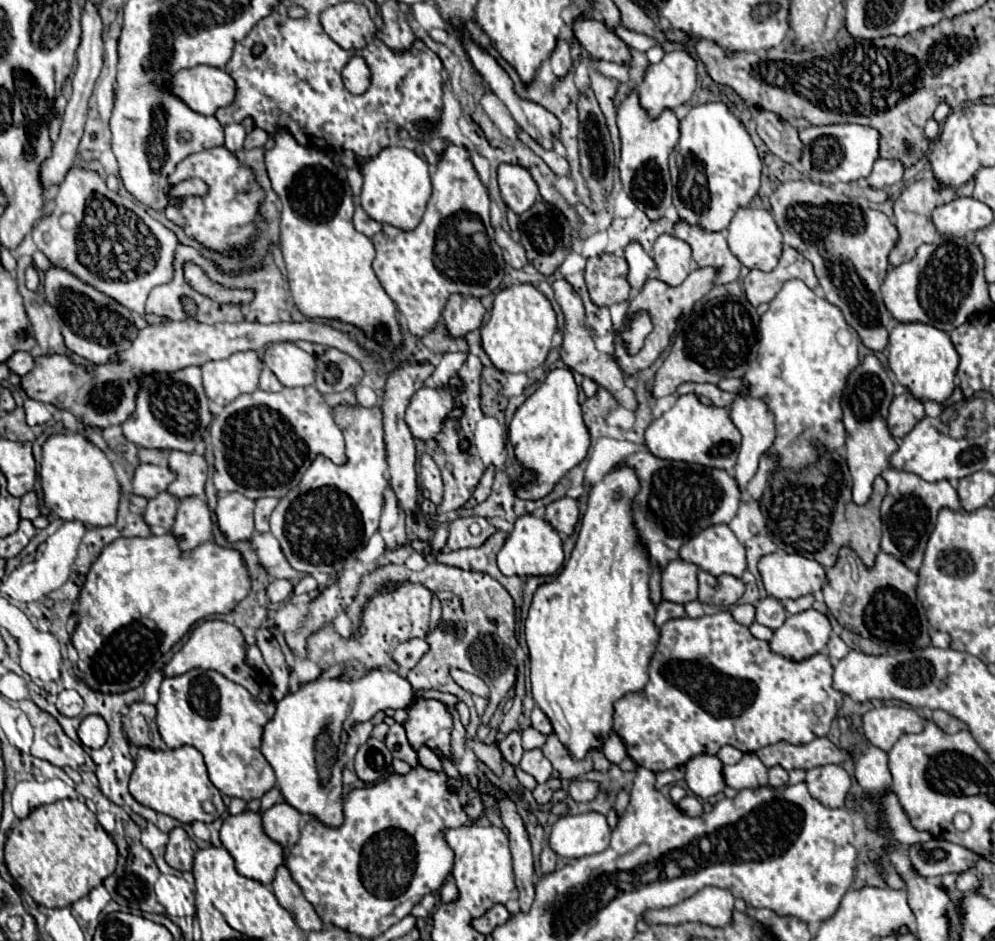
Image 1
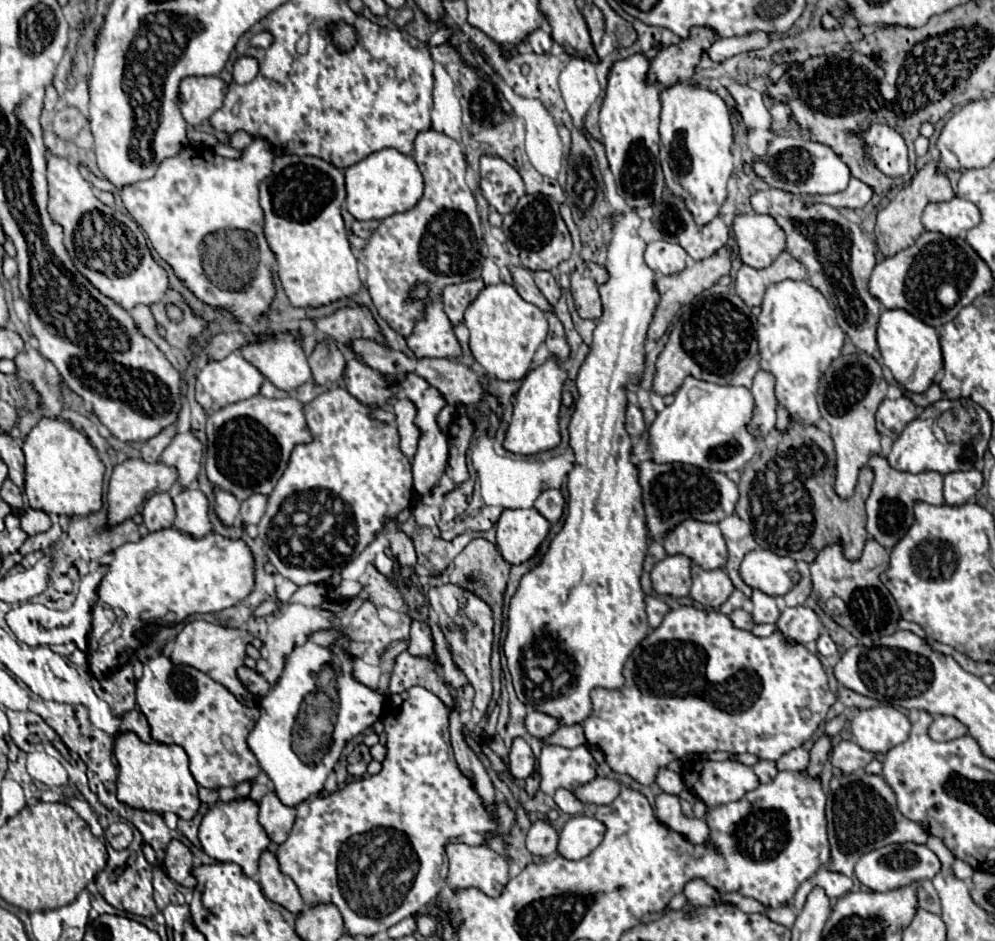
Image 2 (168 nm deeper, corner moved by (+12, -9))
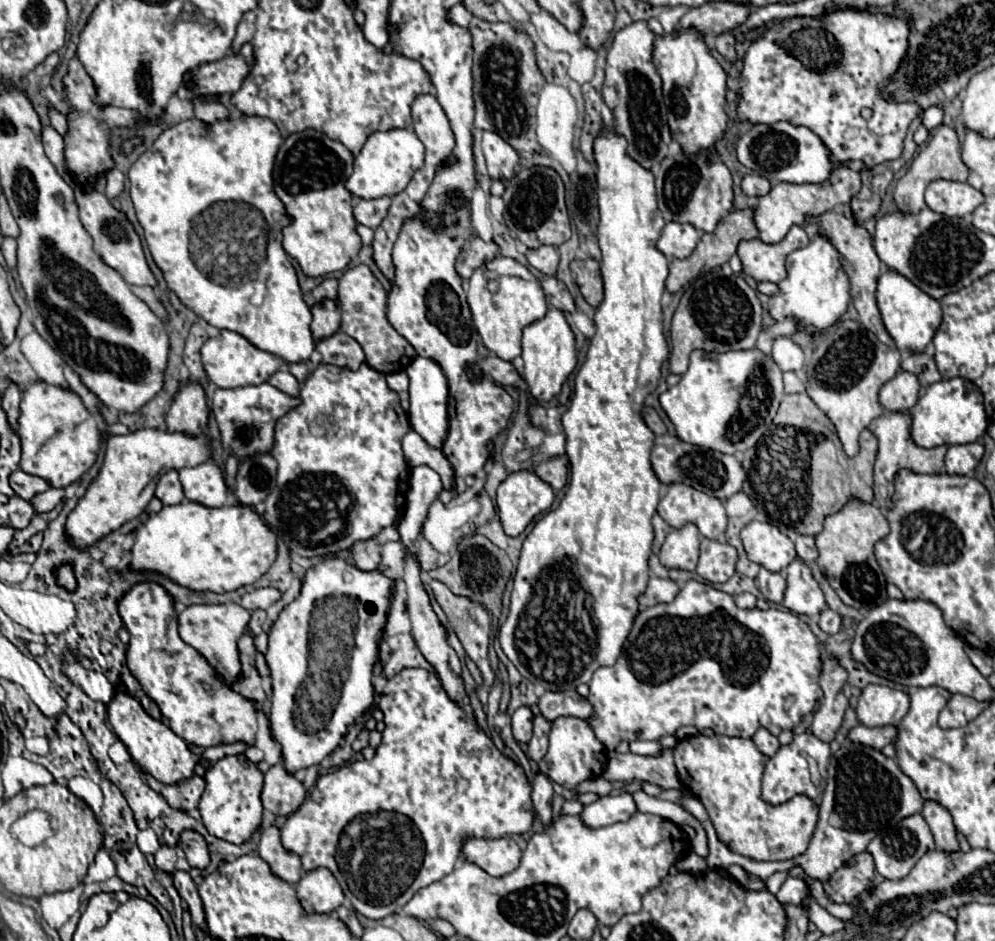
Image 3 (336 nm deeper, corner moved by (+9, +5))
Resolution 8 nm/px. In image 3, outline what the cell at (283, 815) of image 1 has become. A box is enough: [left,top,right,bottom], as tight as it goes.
[261,764,307,816]

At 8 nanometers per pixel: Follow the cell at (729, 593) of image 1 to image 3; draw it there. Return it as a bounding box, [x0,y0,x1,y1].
[697,540,737,584]

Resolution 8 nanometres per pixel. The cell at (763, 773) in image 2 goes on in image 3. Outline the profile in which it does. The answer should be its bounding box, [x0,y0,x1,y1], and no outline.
[753,728,779,756]

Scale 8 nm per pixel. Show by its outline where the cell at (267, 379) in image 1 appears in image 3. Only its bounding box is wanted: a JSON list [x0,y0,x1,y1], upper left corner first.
[267,370,299,396]

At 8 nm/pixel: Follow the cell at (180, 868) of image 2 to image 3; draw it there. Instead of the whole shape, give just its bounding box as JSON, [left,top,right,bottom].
[181,830,211,870]

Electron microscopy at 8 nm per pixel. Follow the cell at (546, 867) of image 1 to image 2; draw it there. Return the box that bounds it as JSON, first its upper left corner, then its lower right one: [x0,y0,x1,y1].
[526,820,558,860]

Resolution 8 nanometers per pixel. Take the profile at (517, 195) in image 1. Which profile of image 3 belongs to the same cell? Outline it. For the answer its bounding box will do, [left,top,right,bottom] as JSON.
[483,132,519,178]

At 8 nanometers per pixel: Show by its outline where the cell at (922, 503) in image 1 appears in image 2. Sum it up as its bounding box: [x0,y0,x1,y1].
[866,456,944,550]

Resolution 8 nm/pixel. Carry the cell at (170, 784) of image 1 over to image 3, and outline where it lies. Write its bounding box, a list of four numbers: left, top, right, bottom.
[107,684,197,784]

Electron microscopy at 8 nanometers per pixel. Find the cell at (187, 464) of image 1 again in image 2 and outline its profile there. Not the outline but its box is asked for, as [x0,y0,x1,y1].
[160,434,202,488]

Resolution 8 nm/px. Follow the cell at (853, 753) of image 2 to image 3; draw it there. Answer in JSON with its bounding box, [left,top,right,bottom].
[849,726,897,748]

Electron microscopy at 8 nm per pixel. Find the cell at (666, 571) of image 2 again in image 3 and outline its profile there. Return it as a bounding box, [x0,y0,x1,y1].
[659,524,699,570]

